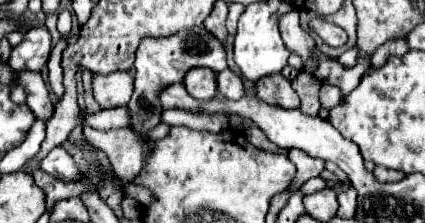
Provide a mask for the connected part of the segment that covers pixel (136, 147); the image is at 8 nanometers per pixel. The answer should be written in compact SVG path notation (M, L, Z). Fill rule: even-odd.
M86 124L81 127L86 139L109 156L113 172L121 180L123 190L131 186L143 168L143 138L139 138L139 134L133 134L133 130L129 128L101 132Z

